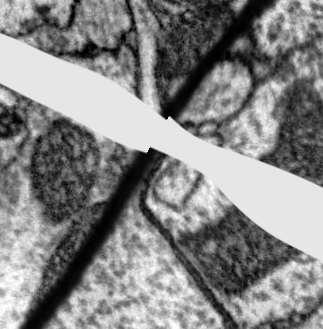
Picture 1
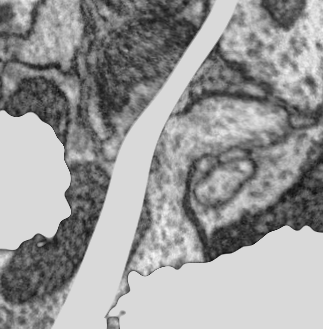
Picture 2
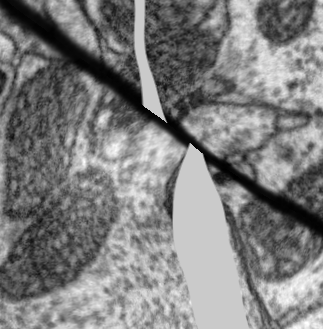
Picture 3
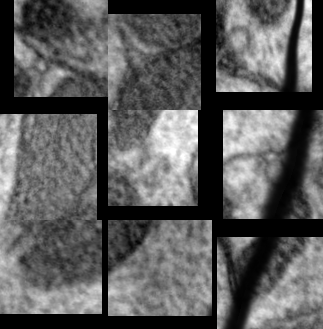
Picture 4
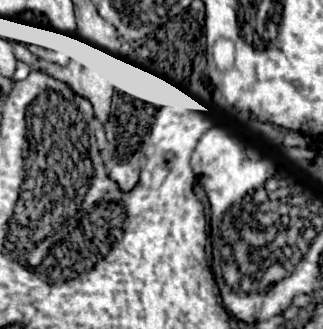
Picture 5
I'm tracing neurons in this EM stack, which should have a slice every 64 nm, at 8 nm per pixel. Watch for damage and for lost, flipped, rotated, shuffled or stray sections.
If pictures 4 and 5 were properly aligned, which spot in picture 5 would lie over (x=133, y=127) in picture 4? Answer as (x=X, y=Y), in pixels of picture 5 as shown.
(x=135, y=134)

